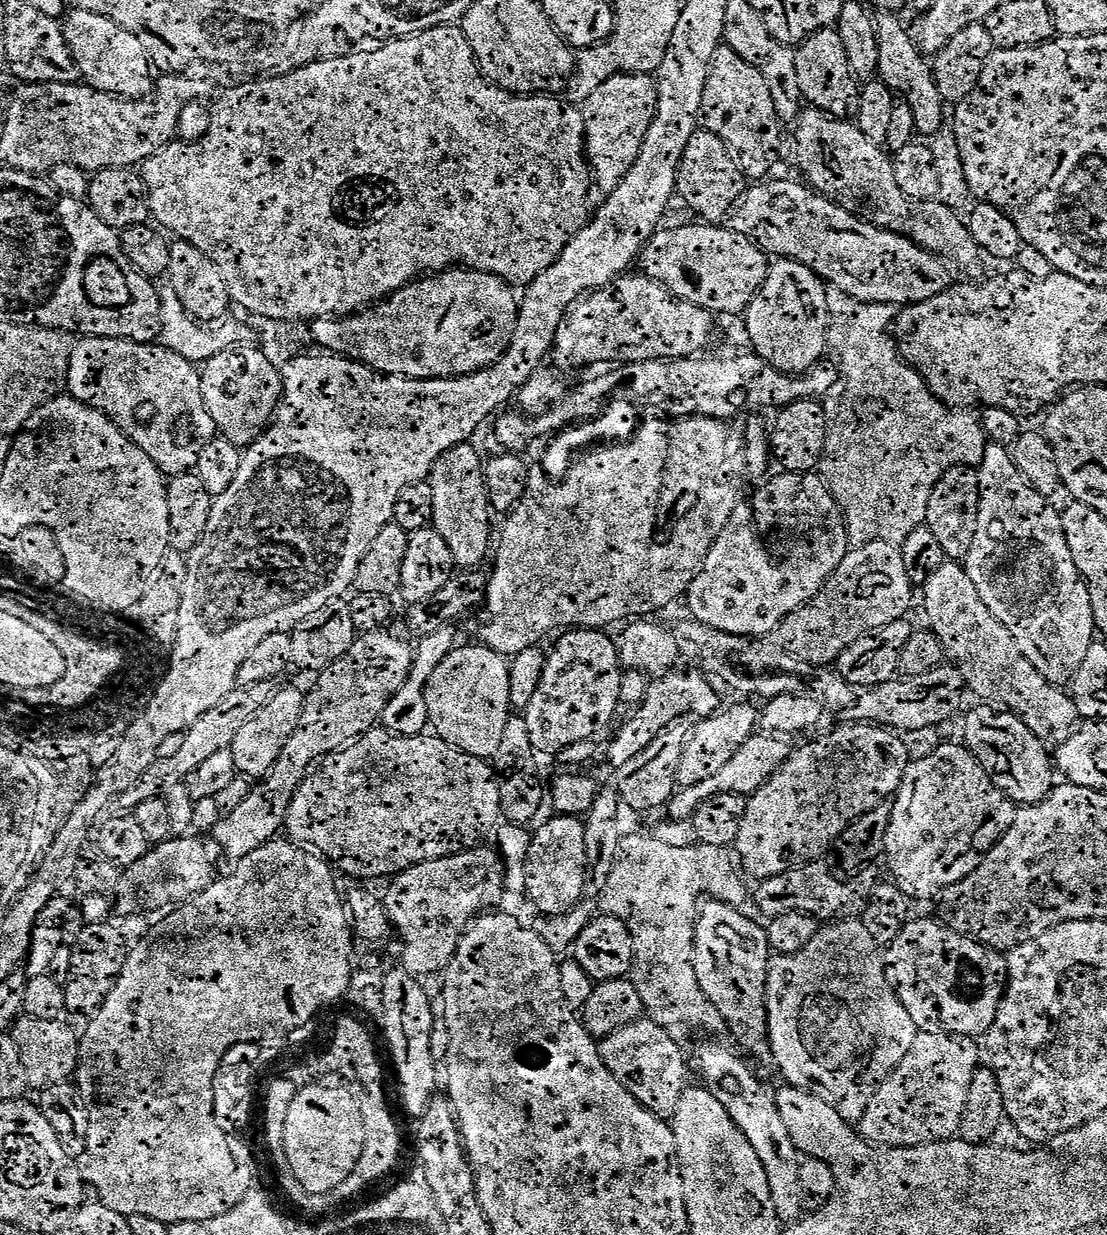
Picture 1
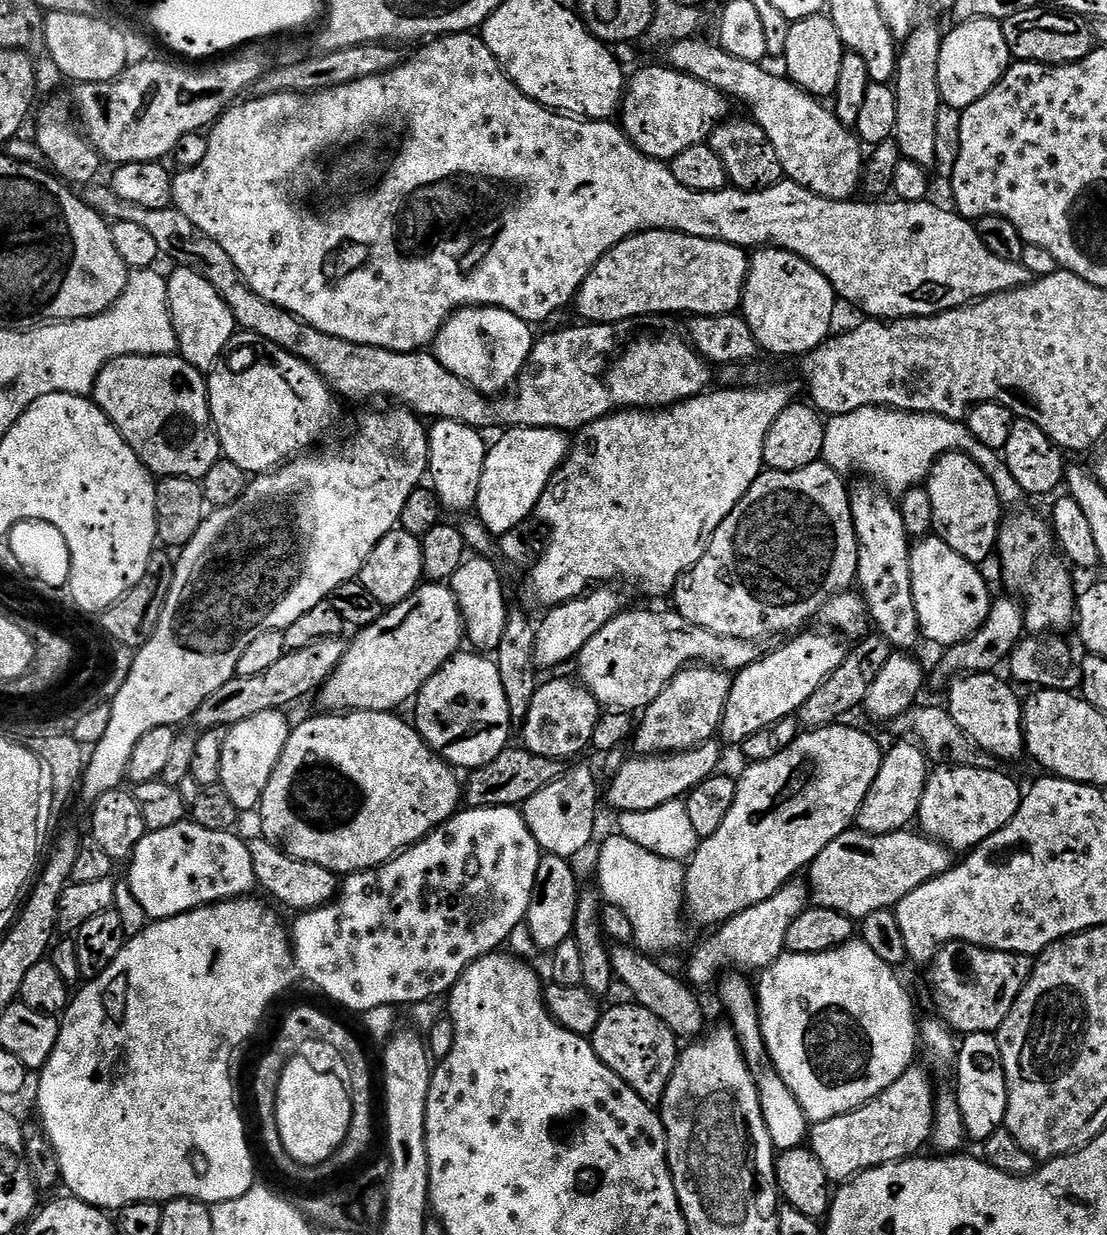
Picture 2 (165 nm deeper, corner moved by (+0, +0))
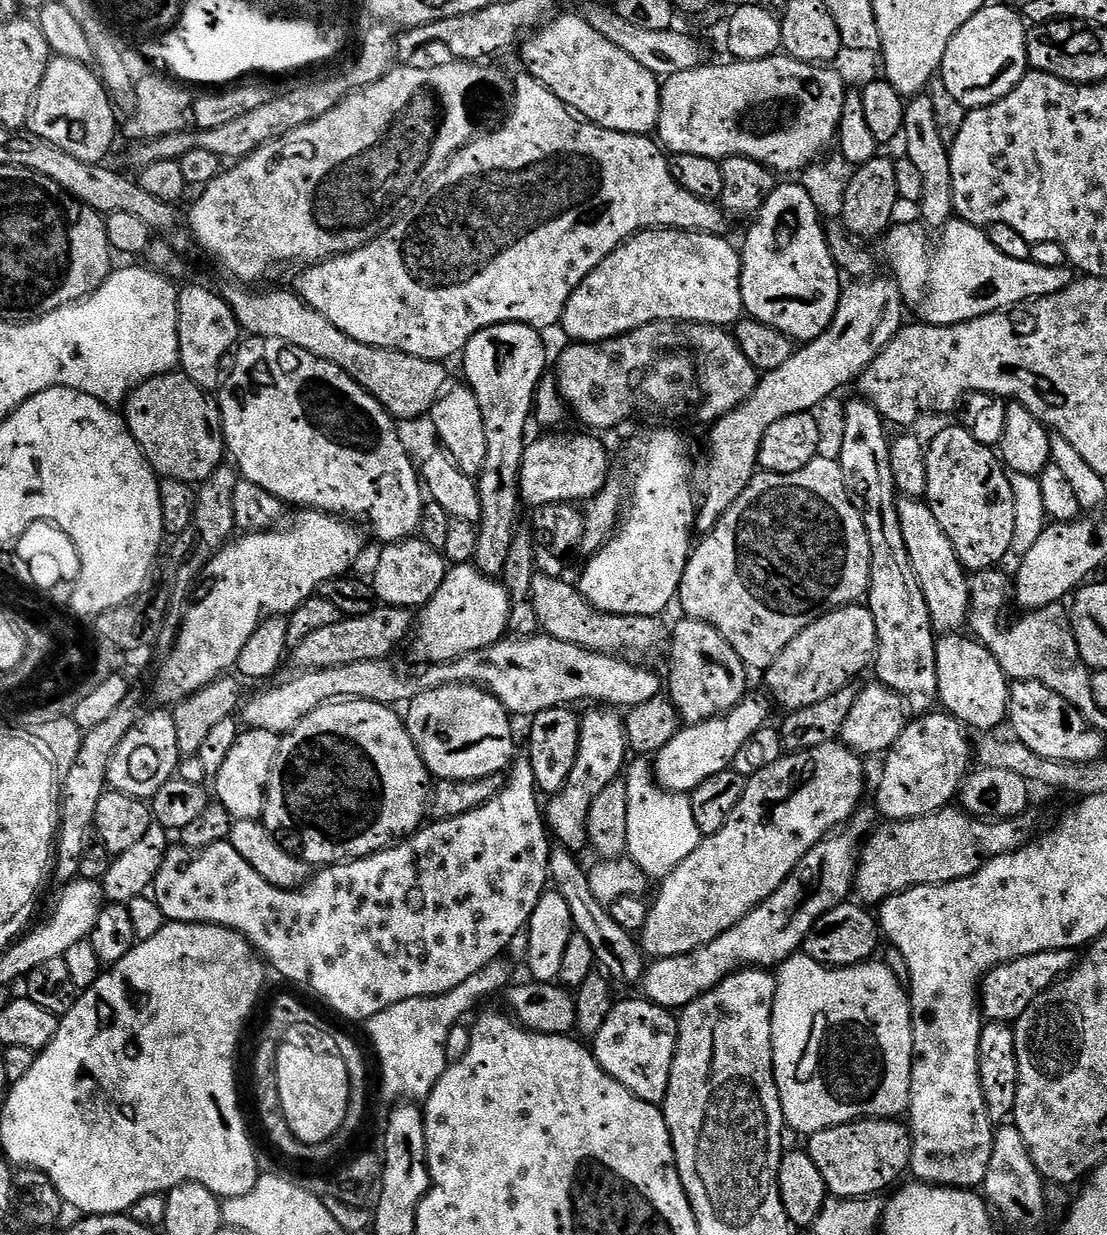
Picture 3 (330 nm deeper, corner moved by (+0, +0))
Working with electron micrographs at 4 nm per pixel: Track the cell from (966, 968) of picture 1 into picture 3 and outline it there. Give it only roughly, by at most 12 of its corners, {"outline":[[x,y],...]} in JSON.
{"outline":[[1073,949],[1019,956],[985,972],[988,1022],[1015,1022],[1078,963]]}

